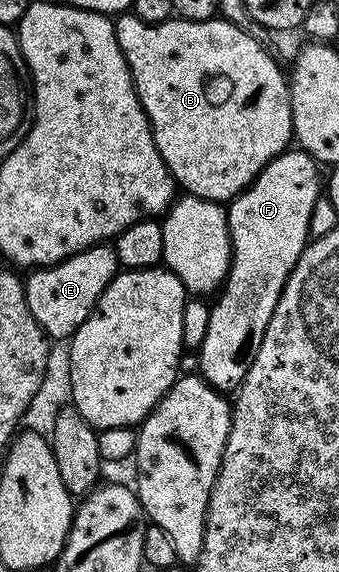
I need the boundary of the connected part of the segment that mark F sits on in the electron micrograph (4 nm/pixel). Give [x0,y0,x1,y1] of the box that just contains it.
[196,149,321,391]

